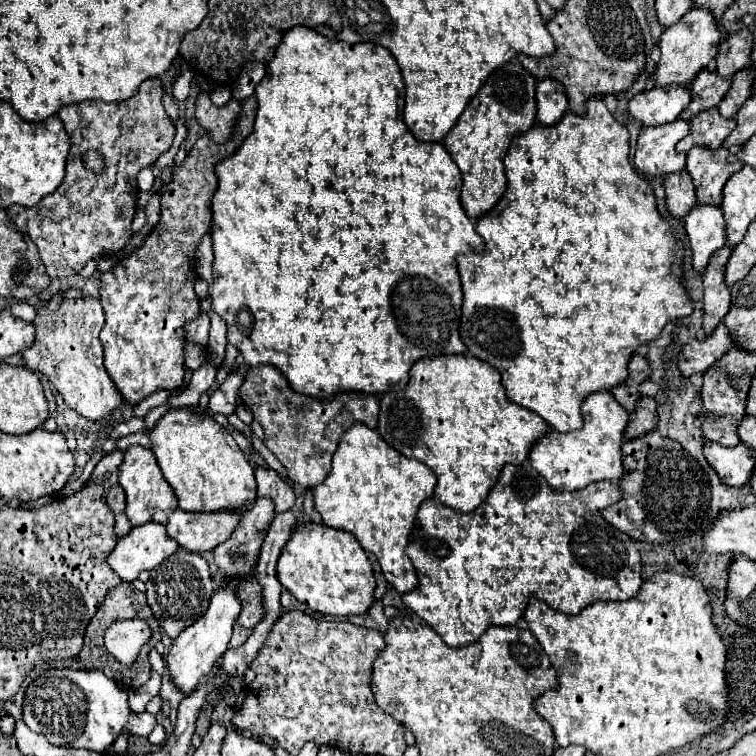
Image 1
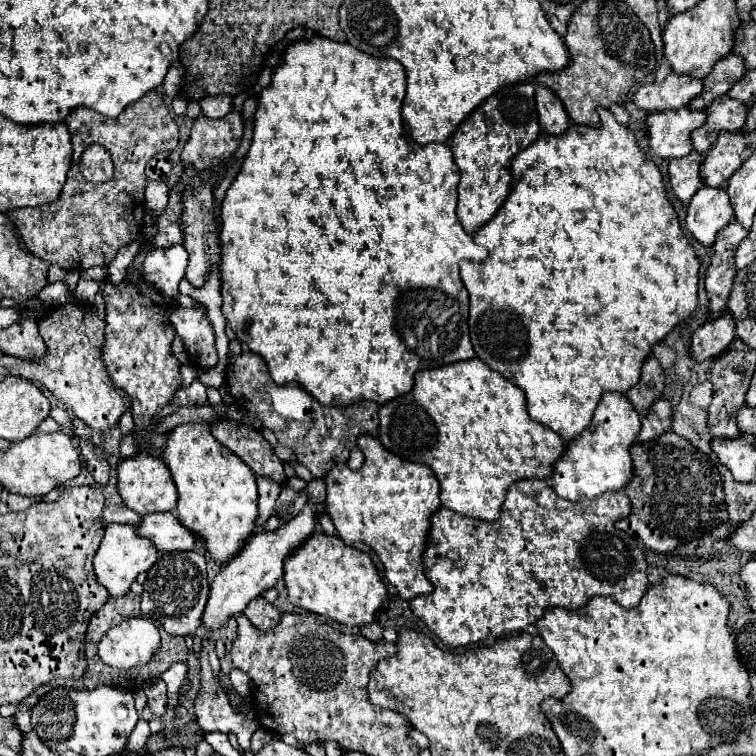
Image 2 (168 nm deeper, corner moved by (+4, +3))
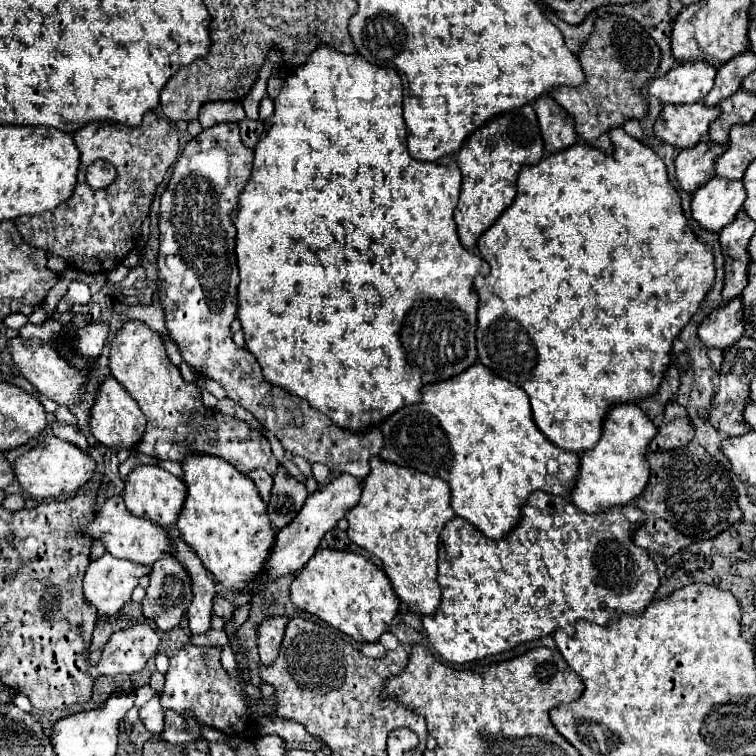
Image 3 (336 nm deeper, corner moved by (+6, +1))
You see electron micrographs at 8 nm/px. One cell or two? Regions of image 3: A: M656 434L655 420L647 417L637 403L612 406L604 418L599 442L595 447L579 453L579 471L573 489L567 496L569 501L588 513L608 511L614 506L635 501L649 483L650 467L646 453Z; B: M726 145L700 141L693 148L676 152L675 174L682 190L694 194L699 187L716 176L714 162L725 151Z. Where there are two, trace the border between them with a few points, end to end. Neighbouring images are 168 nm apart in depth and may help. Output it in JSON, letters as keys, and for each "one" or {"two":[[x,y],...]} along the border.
{"A":"one","B":"one"}

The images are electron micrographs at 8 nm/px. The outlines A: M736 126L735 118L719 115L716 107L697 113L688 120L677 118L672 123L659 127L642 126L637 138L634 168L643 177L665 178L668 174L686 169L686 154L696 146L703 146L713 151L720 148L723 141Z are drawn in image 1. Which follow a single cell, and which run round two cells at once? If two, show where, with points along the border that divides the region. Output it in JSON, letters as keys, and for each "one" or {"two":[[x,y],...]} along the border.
{"A":{"two":[[688,120],[688,132],[674,146],[677,152],[686,153]]}}

